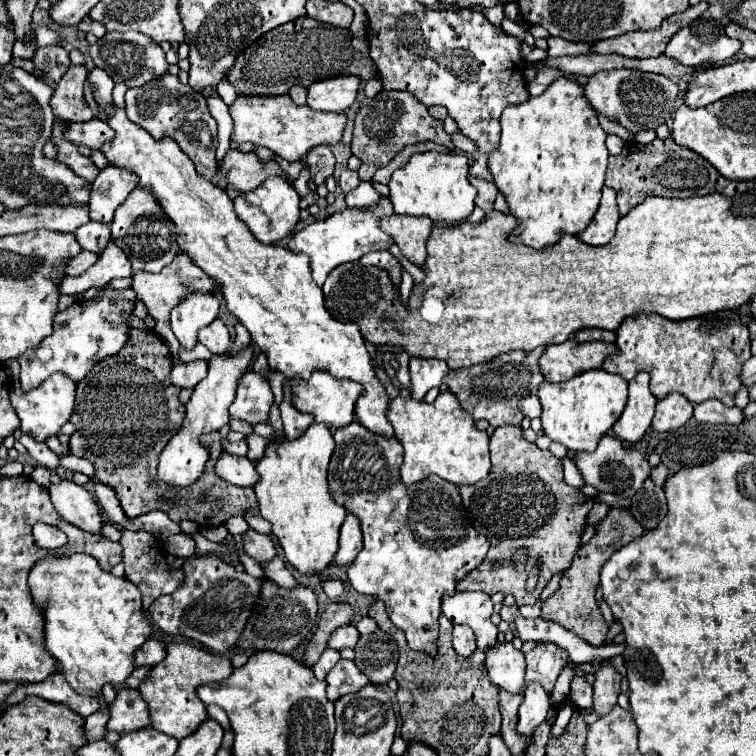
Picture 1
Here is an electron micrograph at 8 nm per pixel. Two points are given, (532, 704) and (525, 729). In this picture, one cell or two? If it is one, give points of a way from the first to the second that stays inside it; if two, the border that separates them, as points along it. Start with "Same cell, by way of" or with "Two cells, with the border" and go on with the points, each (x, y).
Same cell, by way of (527, 717)

